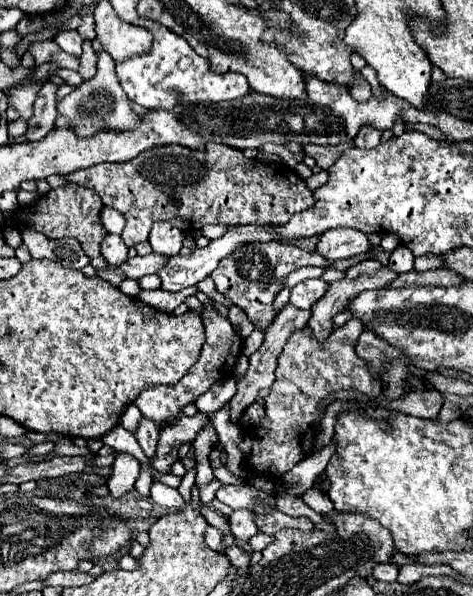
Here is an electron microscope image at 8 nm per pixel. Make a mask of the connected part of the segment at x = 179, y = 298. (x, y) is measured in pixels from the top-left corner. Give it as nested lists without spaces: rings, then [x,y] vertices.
[[[197,285],[185,287],[185,289],[177,291],[177,293],[169,293],[169,291],[163,291],[163,289],[151,289],[151,291],[141,289],[139,295],[137,295],[137,299],[141,299],[143,303],[147,303],[147,305],[159,309],[159,311],[173,313],[173,309],[175,309],[177,305],[181,305],[189,295],[197,295],[197,291],[199,291]]]

